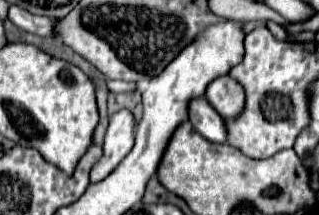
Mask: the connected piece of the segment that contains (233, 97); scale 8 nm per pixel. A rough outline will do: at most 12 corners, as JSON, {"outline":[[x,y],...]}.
{"outline":[[229,75],[213,79],[205,99],[221,117],[237,117],[243,87]]}

